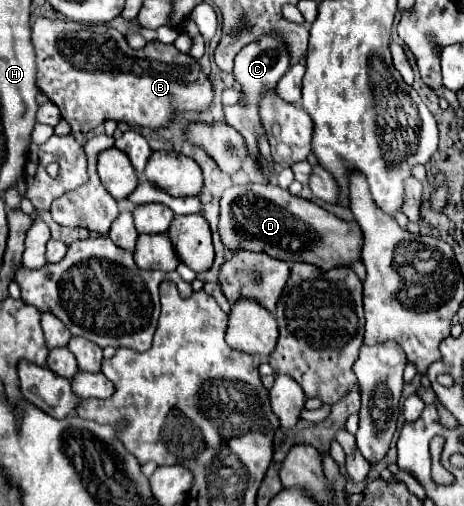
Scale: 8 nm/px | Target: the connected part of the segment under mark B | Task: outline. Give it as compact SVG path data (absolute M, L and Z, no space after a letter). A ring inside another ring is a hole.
M38 17L32 25L32 43L38 59L38 87L40 91L58 105L62 119L66 119L74 133L88 133L100 123L114 119L132 127L158 129L170 121L172 115L184 111L202 111L212 101L212 85L202 73L200 65L186 53L180 53L174 45L148 43L144 49L132 49L124 35L104 23L78 23Z

